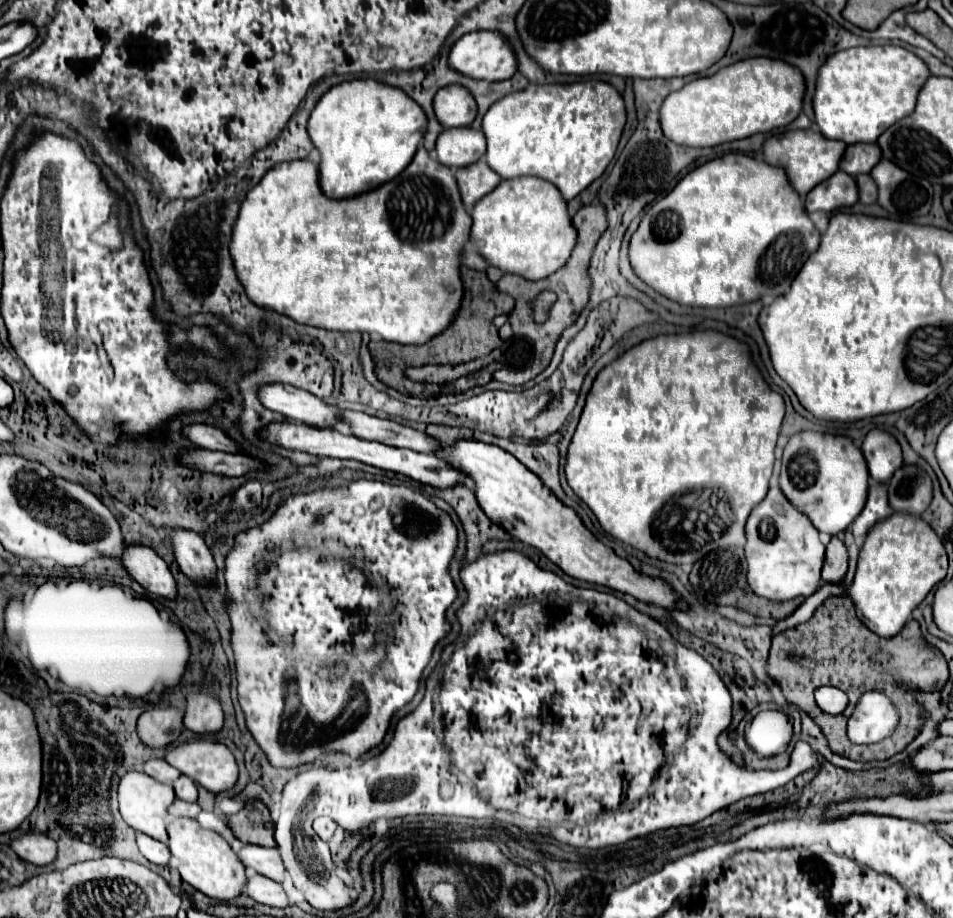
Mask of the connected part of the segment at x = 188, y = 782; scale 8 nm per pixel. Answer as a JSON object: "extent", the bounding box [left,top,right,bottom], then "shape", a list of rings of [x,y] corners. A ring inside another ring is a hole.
{"extent":[173,776,197,802],"shape":[[[179,776],[175,782],[173,782],[173,790],[177,794],[177,798],[185,800],[185,802],[195,802],[197,800],[197,788],[195,788],[195,782],[189,778],[189,776]]]}

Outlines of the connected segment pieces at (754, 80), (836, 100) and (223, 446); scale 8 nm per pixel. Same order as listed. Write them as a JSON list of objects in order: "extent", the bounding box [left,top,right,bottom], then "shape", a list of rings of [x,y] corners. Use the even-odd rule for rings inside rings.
[{"extent":[659,58,805,146],"shape":[[[747,58],[669,94],[661,104],[659,124],[665,138],[681,146],[717,146],[791,124],[801,112],[803,94],[805,82],[795,66],[771,58]]]},{"extent":[813,46,929,144],"shape":[[[867,46],[835,52],[817,74],[813,112],[825,138],[845,144],[875,142],[889,126],[915,110],[917,92],[929,78],[927,66],[901,46]]]},{"extent":[183,424,237,452],"shape":[[[187,424],[183,426],[183,434],[199,448],[205,450],[221,450],[221,452],[237,452],[237,444],[227,438],[219,428],[209,424]]]}]

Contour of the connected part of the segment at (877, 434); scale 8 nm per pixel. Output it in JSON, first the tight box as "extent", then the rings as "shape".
{"extent":[861,430,901,482],"shape":[[[871,430],[861,446],[869,474],[875,482],[889,482],[895,470],[901,468],[901,448],[897,440],[883,432],[883,430]]]}

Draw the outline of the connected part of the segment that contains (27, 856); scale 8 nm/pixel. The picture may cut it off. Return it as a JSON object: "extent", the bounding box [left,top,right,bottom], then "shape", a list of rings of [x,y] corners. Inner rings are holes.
{"extent":[11,832,57,866],"shape":[[[33,832],[15,838],[11,842],[11,848],[15,850],[15,854],[21,860],[31,862],[35,866],[51,864],[57,854],[57,842],[53,838],[49,838],[45,834],[33,834]]]}

